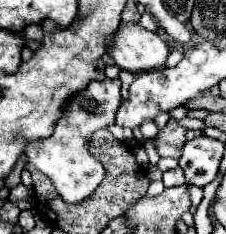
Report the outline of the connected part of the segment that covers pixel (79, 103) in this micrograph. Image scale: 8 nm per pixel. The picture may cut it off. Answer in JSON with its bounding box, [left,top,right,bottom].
[26,79,120,203]

